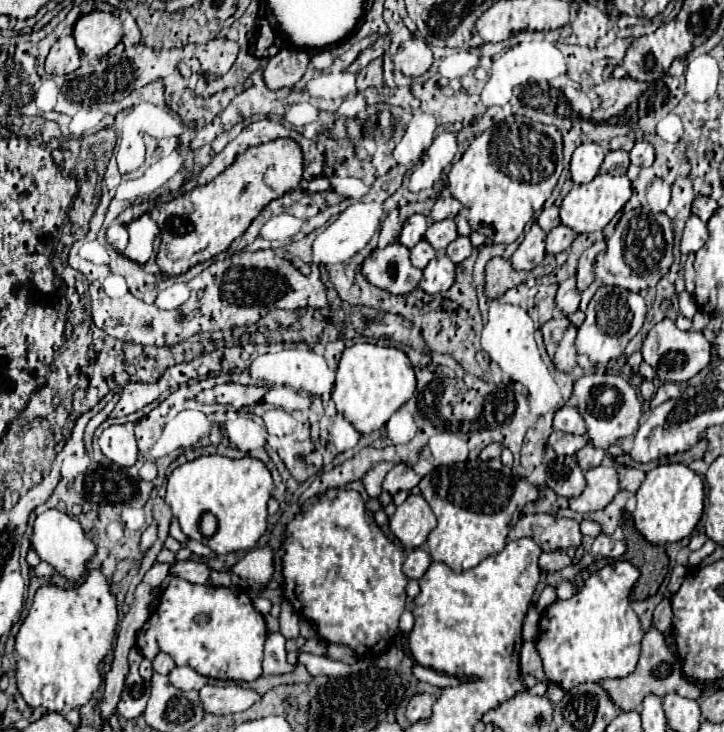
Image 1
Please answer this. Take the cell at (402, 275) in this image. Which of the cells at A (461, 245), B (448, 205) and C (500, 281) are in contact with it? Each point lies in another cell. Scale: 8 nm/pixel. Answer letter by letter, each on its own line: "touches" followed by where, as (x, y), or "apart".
A: apart
B: apart
C: apart

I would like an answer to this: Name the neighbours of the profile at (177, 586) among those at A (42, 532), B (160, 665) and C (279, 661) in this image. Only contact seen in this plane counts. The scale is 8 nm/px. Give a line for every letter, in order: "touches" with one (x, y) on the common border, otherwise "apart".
A: apart
B: touches (168, 654)
C: touches (262, 653)

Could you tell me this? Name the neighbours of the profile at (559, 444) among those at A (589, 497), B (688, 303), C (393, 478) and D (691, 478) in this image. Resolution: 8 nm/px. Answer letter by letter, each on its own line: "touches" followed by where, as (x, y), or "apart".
A: apart
B: apart
C: apart
D: apart

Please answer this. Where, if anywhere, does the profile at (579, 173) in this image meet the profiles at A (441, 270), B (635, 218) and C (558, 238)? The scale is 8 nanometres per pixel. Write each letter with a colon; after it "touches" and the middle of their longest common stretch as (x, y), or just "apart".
A: apart
B: apart
C: apart

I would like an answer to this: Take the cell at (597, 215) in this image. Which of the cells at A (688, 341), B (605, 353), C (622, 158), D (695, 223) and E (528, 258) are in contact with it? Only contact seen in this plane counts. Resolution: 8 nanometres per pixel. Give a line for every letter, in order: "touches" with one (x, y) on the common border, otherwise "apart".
A: apart
B: apart
C: touches (612, 173)
D: apart
E: apart

